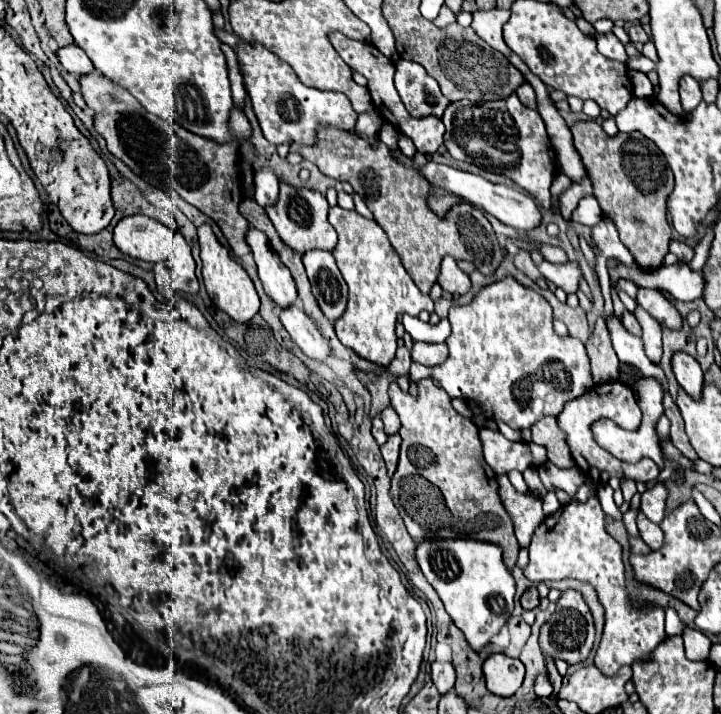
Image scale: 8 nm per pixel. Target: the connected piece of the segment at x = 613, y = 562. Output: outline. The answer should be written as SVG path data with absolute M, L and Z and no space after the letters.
M592 493L584 503L568 503L556 515L548 517L532 535L528 547L528 565L524 567L524 577L532 583L556 581L556 579L578 579L588 581L596 587L598 599L606 609L606 625L602 641L598 645L594 665L604 675L614 675L620 667L632 665L638 659L646 659L660 641L666 639L664 633L664 611L658 607L636 611L626 601L624 591L624 561L620 545L606 533L604 511L598 497Z

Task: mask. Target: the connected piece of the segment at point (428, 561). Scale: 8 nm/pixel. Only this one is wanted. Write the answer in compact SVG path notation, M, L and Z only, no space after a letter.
M444 539L444 541L420 541L416 545L416 561L428 579L428 583L440 595L446 613L454 625L464 633L466 643L480 651L492 635L496 635L510 613L514 611L514 577L502 563L502 549L488 545L486 541L472 539Z

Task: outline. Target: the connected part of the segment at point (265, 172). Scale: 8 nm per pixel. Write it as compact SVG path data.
M270 167L254 171L254 199L260 207L272 205L278 199L278 177Z

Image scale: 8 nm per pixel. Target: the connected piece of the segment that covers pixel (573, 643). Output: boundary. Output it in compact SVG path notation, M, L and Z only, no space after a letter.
M568 589L562 593L560 601L556 603L556 611L550 617L548 623L542 625L540 631L540 645L542 645L542 653L552 657L552 659L564 659L568 665L580 663L588 657L590 649L594 643L594 619L592 613L586 605L586 601L582 599L580 591Z

